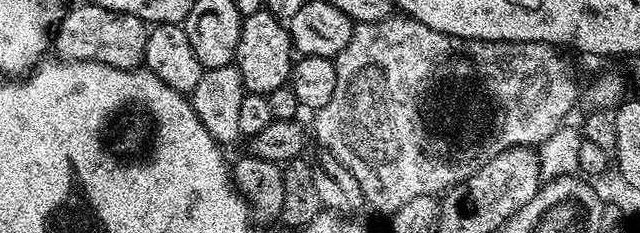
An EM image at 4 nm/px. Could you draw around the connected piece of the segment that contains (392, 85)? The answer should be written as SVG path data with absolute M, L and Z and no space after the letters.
M390 17L378 23L359 23L354 26L351 41L347 41L347 49L339 53L335 60L337 64L337 80L335 93L327 105L323 105L315 113L317 119L311 123L311 131L317 134L317 139L324 150L329 151L351 169L351 177L359 181L359 189L363 189L366 204L377 211L392 213L411 197L424 195L436 196L455 183L460 183L469 175L476 173L487 161L499 157L512 147L540 148L566 122L565 119L573 111L577 103L577 83L573 80L573 67L569 64L568 54L562 53L551 43L508 43L507 41L491 41L490 39L464 39L447 33L439 33L418 19L408 17Z

